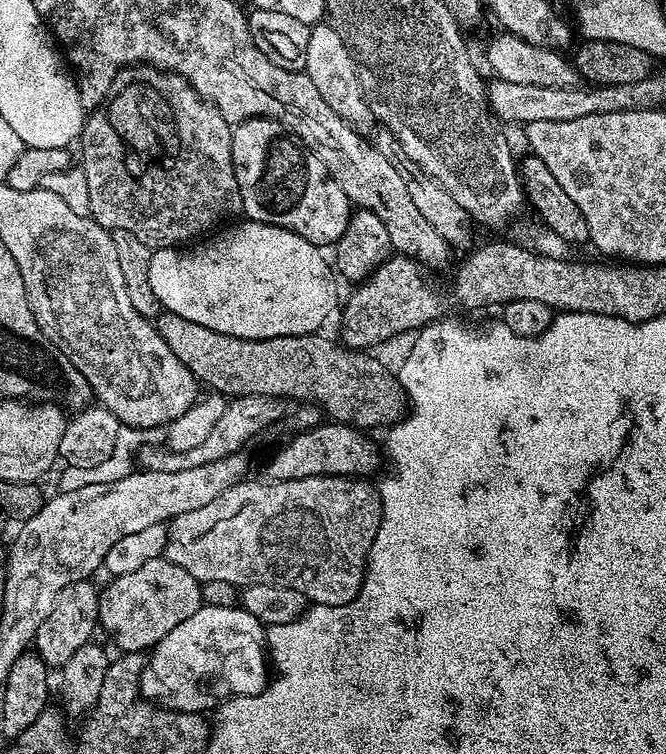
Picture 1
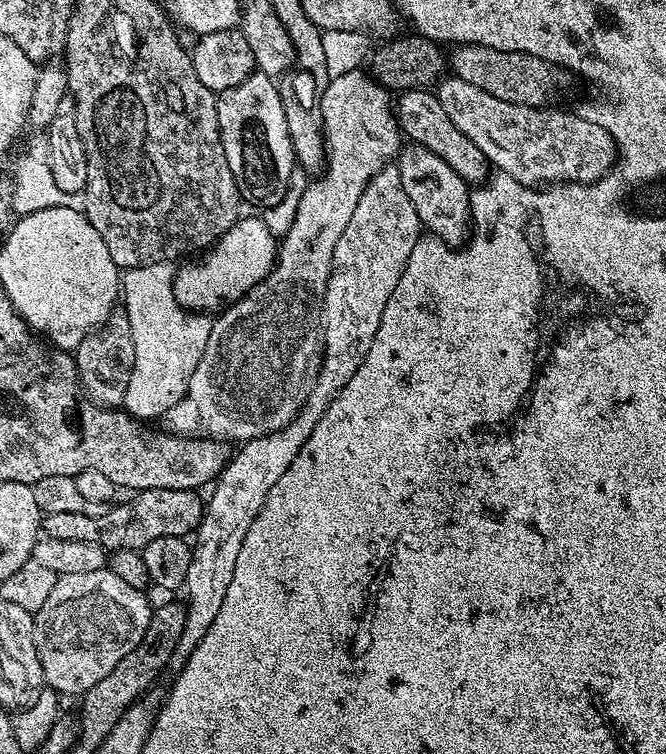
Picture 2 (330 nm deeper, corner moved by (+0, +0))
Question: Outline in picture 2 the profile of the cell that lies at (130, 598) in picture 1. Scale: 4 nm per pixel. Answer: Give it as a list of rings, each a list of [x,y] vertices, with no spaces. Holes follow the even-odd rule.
[[[107,567],[93,570],[91,574],[66,574],[56,577],[50,594],[46,594],[46,602],[34,613],[34,646],[38,650],[38,662],[42,666],[44,684],[53,688],[61,697],[83,697],[90,686],[102,682],[138,642],[146,634],[150,626],[153,605],[148,605],[147,595],[135,589],[129,583],[122,582],[117,574]]]

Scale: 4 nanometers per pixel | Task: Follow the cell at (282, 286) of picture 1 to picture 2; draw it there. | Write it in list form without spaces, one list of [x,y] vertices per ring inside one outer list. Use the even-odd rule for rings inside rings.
[[[245,215],[199,258],[183,263],[174,277],[174,298],[184,309],[212,314],[240,300],[276,265],[278,240],[263,219]]]

